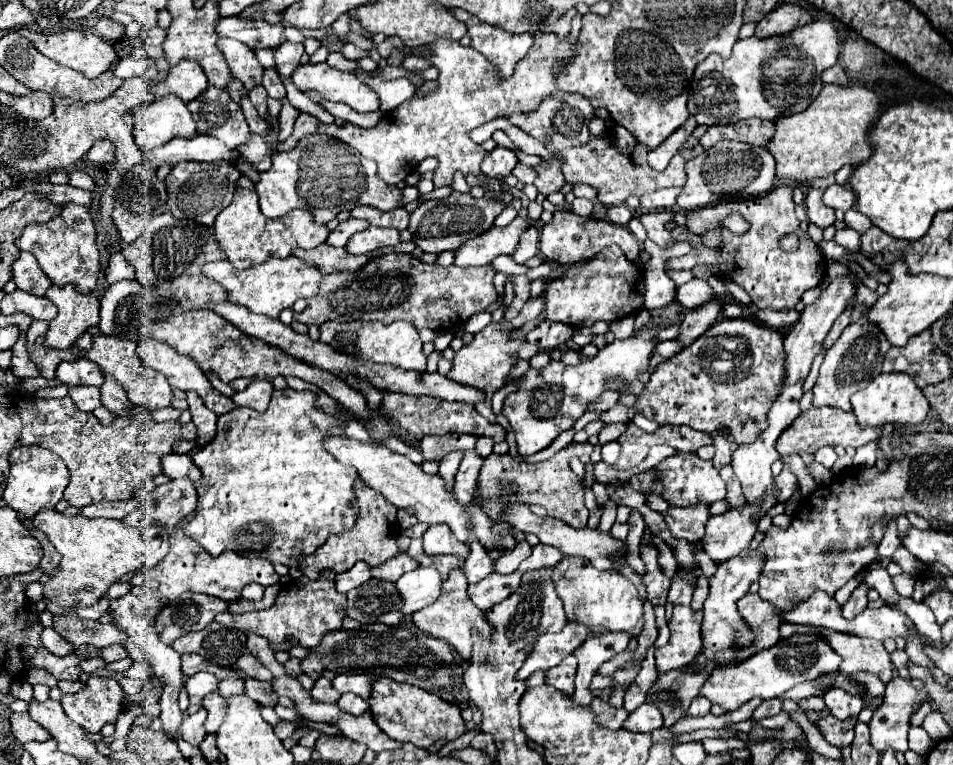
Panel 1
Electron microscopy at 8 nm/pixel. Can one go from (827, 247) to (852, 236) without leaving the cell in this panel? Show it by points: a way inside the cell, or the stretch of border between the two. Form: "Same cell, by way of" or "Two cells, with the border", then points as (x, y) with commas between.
Two cells, with the border (834, 239), (834, 242), (836, 242), (837, 245), (840, 245), (842, 248), (845, 248), (848, 252)

